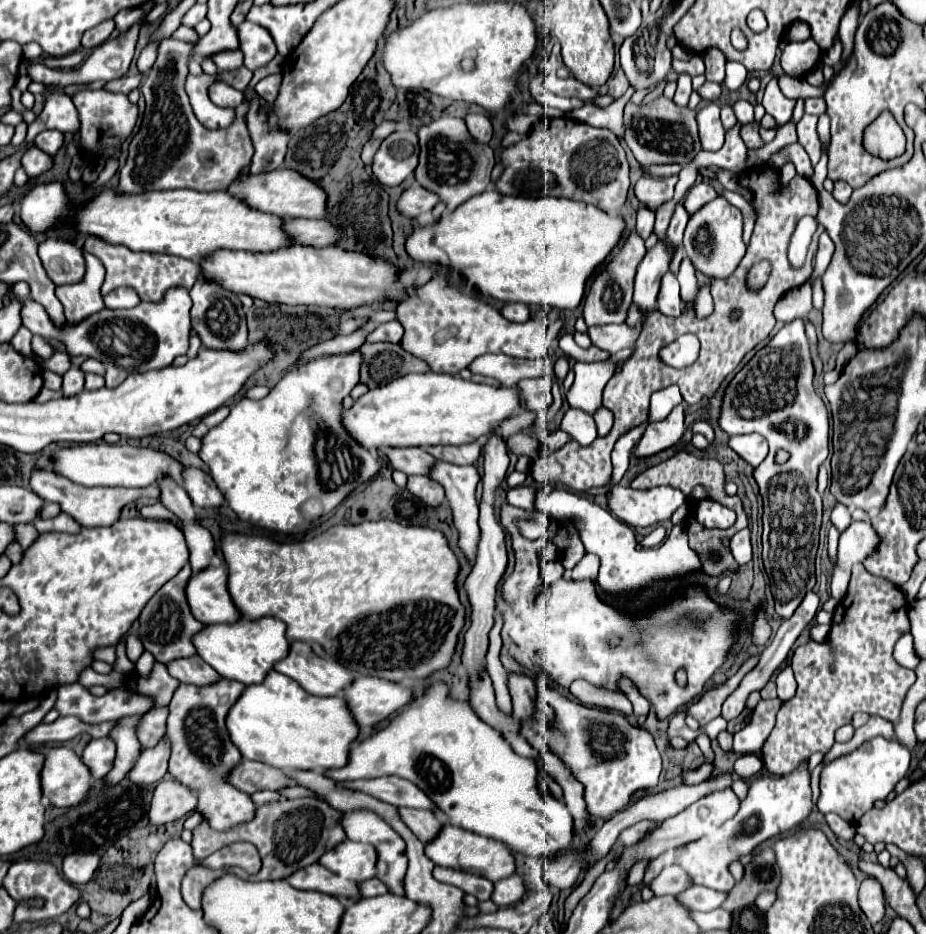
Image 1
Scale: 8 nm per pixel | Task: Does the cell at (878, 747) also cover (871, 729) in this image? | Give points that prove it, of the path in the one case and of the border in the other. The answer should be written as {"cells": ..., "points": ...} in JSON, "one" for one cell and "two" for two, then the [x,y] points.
{"cells":"two","points":[[830,761],[856,750],[860,743],[868,742],[877,736],[882,736],[889,740],[896,739]]}

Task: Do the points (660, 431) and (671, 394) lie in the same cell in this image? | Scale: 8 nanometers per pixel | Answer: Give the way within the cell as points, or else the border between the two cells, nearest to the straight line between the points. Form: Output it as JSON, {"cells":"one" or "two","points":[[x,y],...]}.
{"cells":"two","points":[[648,424],[665,420],[665,418],[667,418],[667,416],[669,416],[669,414],[677,406],[683,404]]}

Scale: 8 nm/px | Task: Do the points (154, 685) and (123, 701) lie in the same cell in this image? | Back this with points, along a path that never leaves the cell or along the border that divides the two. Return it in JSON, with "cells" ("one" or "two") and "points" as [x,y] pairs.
{"cells":"two","points":[[127,689],[128,691],[138,692],[139,694],[146,694],[152,696],[154,698],[154,707]]}

